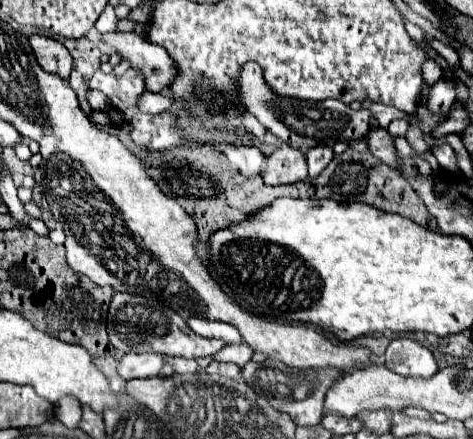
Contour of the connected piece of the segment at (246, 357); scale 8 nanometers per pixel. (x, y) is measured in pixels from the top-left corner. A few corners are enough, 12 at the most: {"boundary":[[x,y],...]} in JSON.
{"boundary":[[242,341],[226,345],[214,355],[216,361],[232,361],[244,367],[254,349]]}

